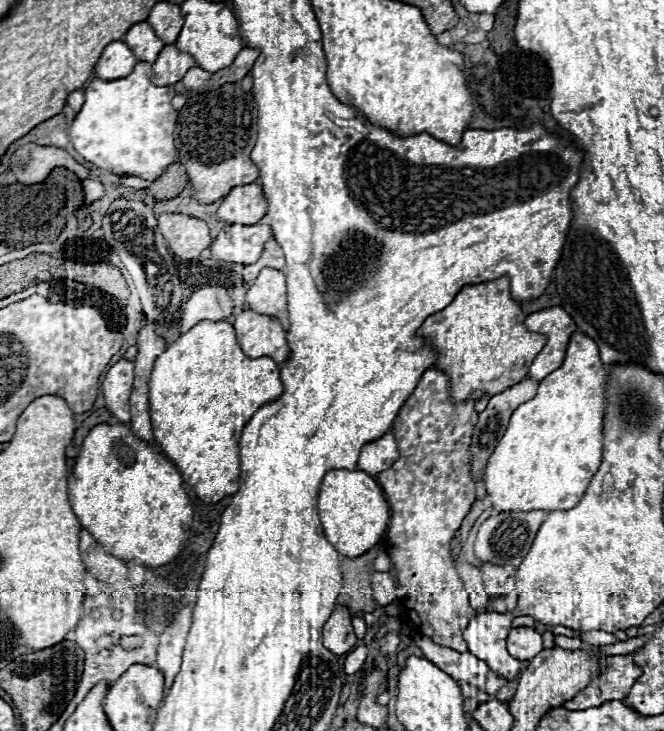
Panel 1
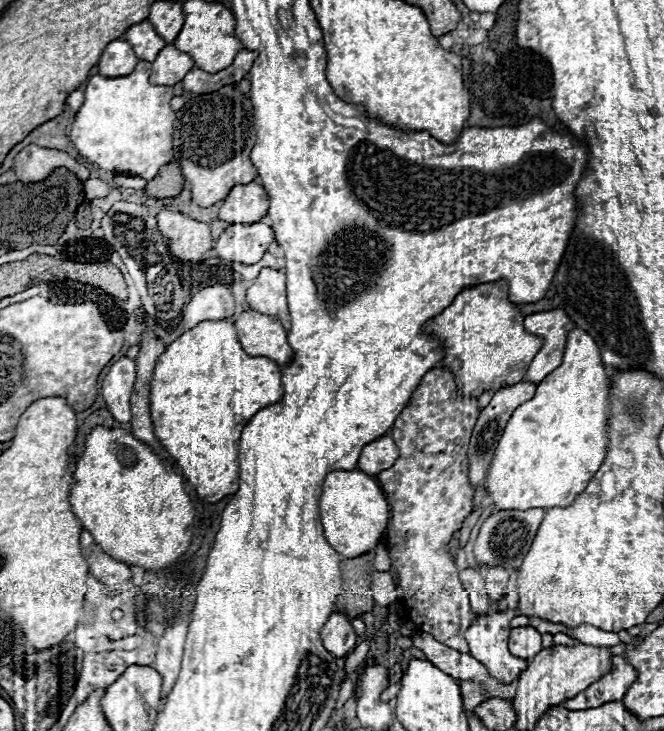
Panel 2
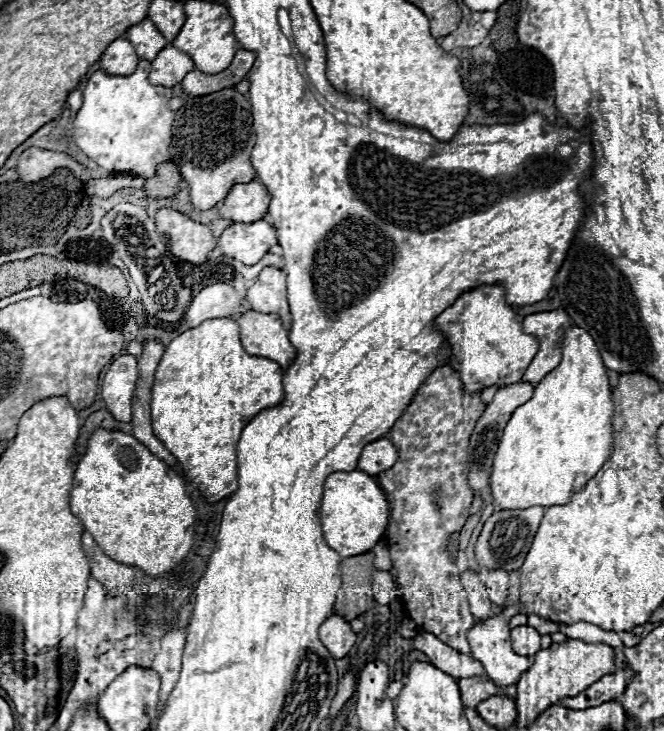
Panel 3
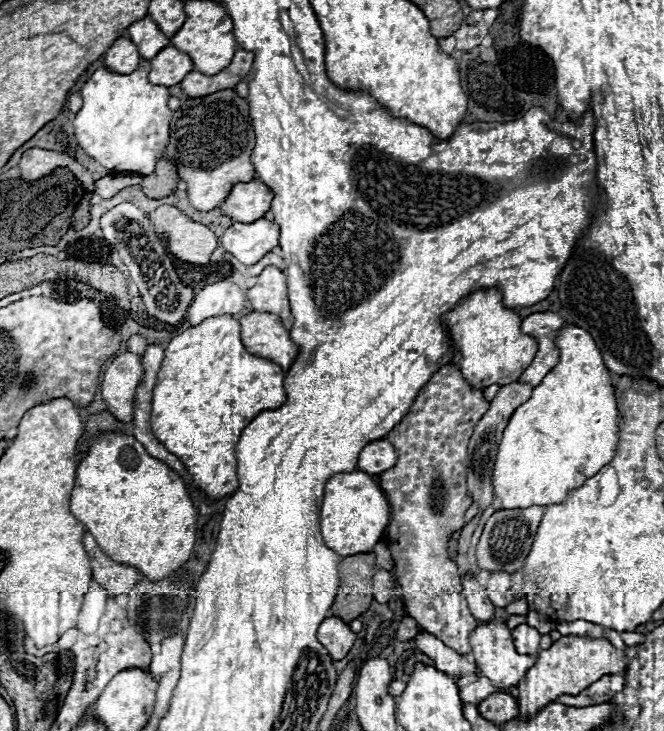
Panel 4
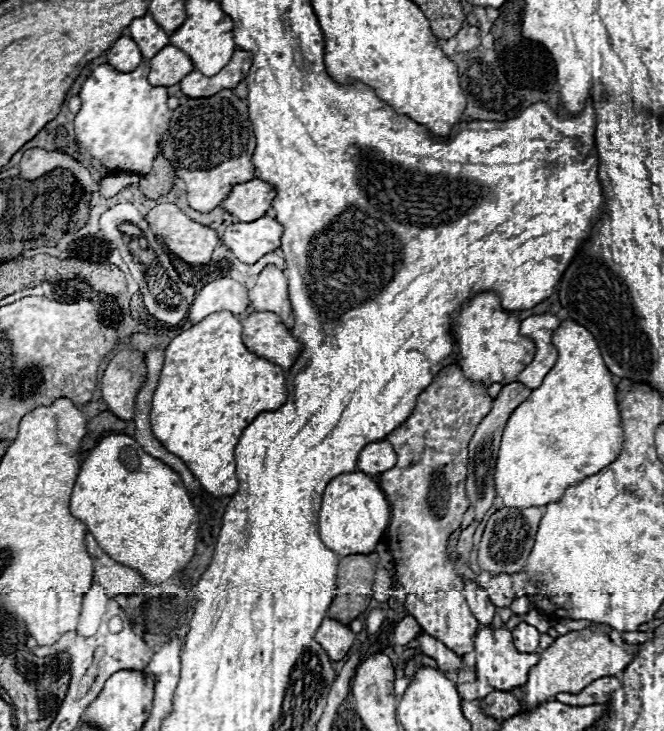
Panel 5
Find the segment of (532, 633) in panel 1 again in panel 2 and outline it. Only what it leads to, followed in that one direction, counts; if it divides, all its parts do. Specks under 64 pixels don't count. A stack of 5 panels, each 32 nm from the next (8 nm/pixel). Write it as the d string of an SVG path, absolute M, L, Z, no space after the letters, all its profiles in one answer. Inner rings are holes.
M528 626L512 628L510 638L508 638L508 648L514 656L530 660L542 650L540 632L536 632L536 628L532 628L532 626L530 628Z

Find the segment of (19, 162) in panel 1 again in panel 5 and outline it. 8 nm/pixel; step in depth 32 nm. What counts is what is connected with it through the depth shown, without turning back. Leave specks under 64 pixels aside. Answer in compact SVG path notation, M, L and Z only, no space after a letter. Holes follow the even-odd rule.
M32 148L32 150L26 150L20 160L20 176L24 180L36 180L55 168L68 168L70 172L74 172L78 182L86 188L86 192L98 190L98 184L92 180L90 172L80 162L76 162L72 156L68 156L64 152Z

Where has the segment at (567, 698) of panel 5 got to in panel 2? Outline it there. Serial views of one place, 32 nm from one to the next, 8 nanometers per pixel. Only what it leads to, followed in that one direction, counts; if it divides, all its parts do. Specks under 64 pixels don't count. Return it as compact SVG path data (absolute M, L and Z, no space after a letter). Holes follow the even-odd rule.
M612 656L612 670L604 674L600 680L592 682L578 696L566 700L566 708L570 710L586 710L596 708L612 700L622 700L632 682L638 678L638 670L624 656Z

